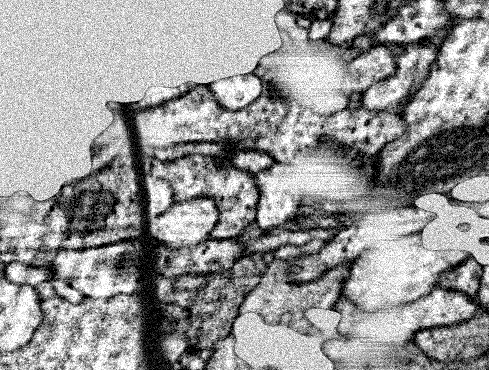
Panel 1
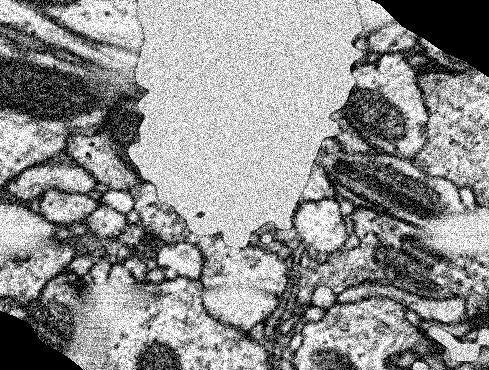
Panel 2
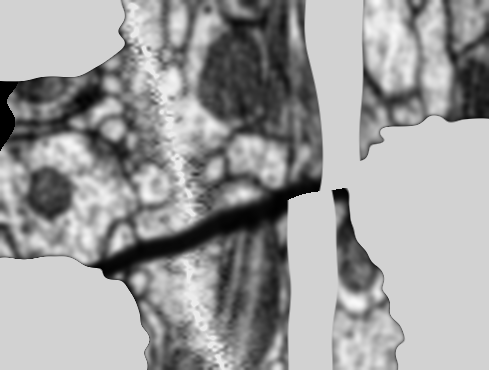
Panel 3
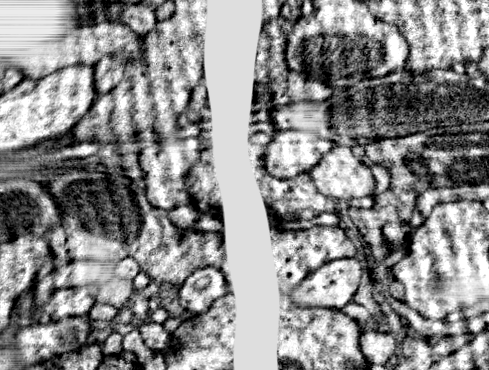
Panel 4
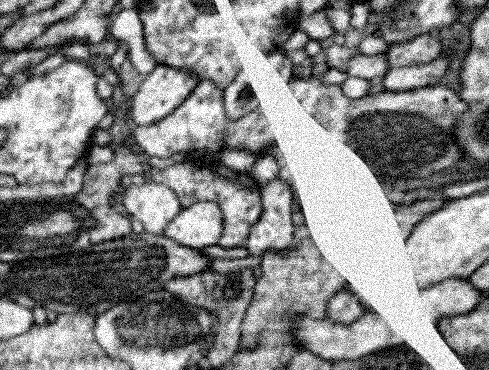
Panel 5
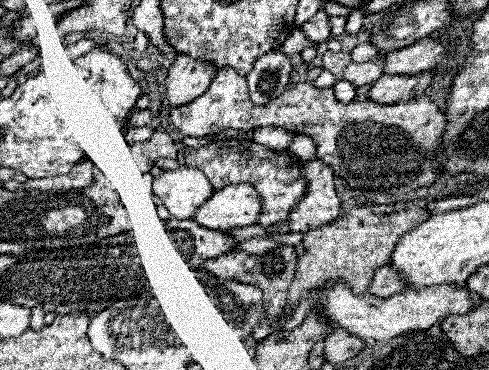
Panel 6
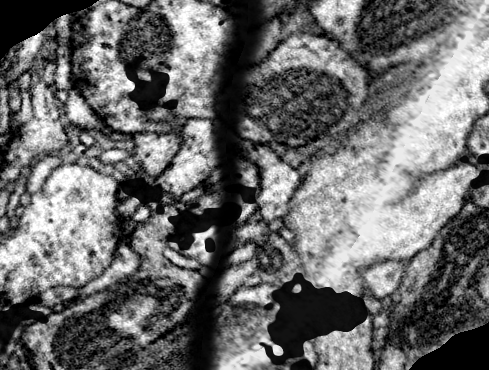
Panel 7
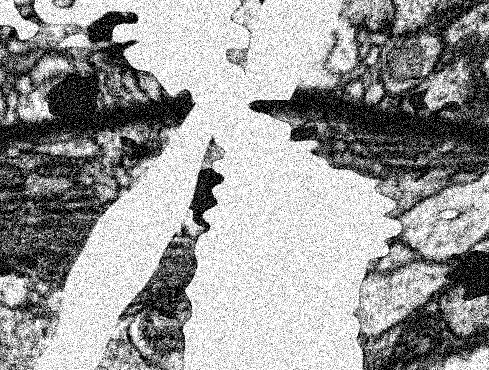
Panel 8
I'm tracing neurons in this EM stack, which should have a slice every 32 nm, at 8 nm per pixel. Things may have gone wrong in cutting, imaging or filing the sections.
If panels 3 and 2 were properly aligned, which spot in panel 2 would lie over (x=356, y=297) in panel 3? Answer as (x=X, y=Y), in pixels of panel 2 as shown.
(x=414, y=138)

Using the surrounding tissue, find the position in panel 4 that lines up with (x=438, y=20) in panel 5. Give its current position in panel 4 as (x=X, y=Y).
(x=39, y=333)

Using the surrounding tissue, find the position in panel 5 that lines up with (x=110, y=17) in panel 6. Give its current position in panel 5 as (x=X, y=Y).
(x=91, y=28)

